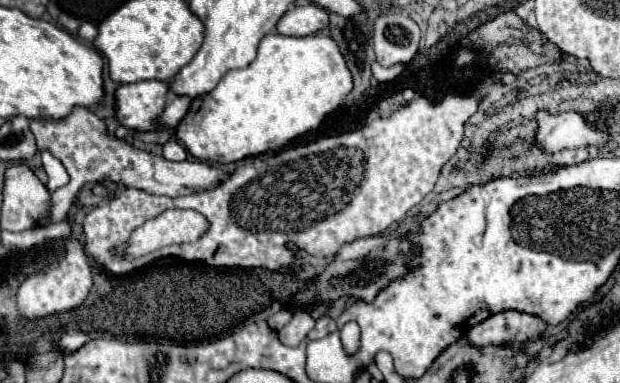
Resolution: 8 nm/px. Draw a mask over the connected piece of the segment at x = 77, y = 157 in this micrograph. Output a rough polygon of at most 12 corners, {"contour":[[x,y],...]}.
{"contour":[[86,108],[32,120],[38,150],[70,182],[50,196],[42,226],[66,218],[86,182],[184,196],[226,174],[170,162],[108,134]]}

